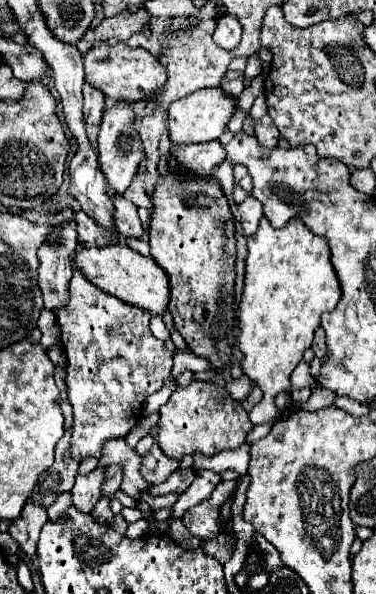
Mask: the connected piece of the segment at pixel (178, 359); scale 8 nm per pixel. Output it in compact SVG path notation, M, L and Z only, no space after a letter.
M178 350L174 352L174 366L172 366L172 390L176 388L176 378L184 372L184 370L190 370L190 372L198 372L198 370L210 370L210 364L208 360L204 358L198 358L194 356L192 352L184 352L184 350Z

